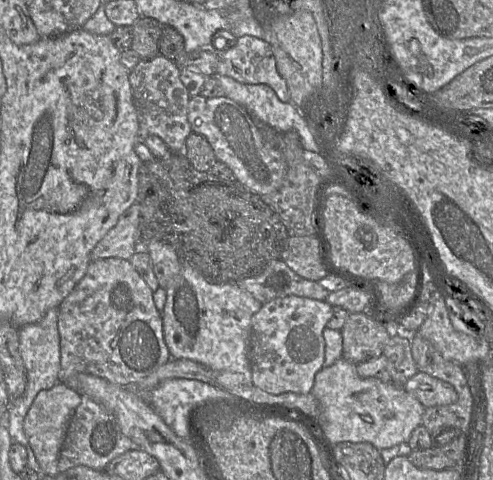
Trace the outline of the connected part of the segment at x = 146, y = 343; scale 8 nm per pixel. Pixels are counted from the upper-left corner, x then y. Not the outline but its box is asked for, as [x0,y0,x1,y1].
[58,258,171,385]

